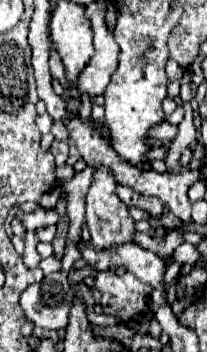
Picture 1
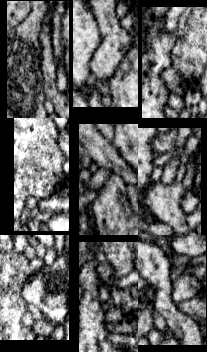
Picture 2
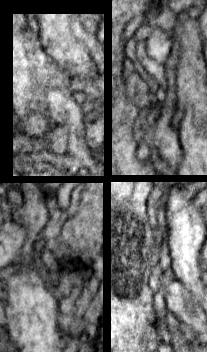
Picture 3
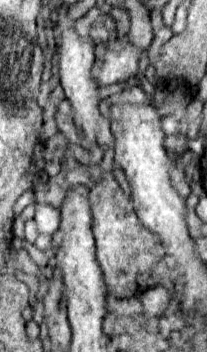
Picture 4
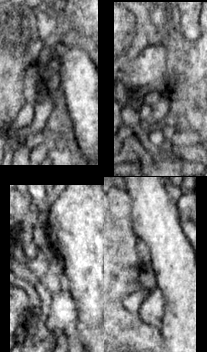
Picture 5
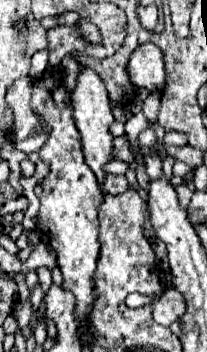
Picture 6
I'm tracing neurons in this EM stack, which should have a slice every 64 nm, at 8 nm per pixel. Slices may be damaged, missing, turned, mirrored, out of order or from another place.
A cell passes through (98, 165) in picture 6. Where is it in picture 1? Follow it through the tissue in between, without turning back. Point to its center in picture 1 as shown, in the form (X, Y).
(71, 34)

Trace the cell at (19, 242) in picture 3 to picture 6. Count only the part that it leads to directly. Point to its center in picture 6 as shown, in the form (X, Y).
(147, 70)

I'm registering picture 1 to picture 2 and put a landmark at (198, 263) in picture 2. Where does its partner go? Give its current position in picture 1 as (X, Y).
(200, 271)

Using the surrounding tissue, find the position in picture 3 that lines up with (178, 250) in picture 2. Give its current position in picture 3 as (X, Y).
(89, 95)

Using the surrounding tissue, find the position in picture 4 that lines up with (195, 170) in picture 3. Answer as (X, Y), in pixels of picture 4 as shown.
(83, 347)

